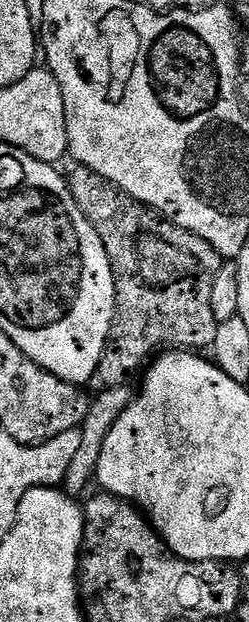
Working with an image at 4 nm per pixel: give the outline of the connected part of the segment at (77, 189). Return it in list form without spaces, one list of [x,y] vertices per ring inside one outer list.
[[[78,165],[72,168],[66,180],[73,193],[73,201],[77,201],[81,213],[85,213],[93,229],[97,229],[115,278],[115,316],[111,322],[111,338],[99,362],[98,382],[101,381],[103,387],[116,387],[128,382],[132,378],[130,375],[139,366],[142,368],[160,349],[210,349],[219,328],[217,317],[213,317],[210,299],[213,281],[217,281],[221,266],[217,249],[213,249],[209,241],[181,229],[176,223],[160,221],[158,218],[143,223],[149,216],[148,208],[135,202],[129,193],[101,177],[101,173],[93,173],[93,169]]]

